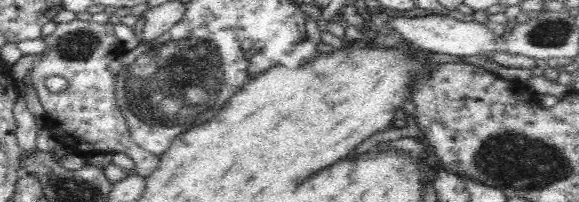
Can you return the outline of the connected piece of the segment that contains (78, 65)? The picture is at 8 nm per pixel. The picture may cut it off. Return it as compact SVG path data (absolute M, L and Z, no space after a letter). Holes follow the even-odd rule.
M74 19L56 23L54 32L42 40L46 49L30 71L31 84L44 109L45 126L58 142L60 150L85 155L121 152L131 158L136 175L147 177L152 174L160 166L160 157L144 150L132 140L127 119L117 110L115 75L108 69L108 64L114 58L121 57L124 43L115 34L114 22L109 20L107 23L96 23L91 19ZM50 76L64 78L68 82L67 88L58 92L50 91L45 85Z

